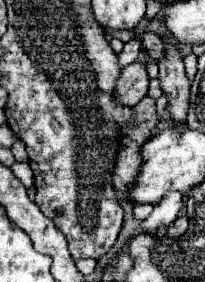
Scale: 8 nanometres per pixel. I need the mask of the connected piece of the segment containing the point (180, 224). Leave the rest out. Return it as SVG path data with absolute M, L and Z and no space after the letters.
M186 216L178 217L175 222L167 228L167 236L171 238L179 237L187 230L189 221Z

